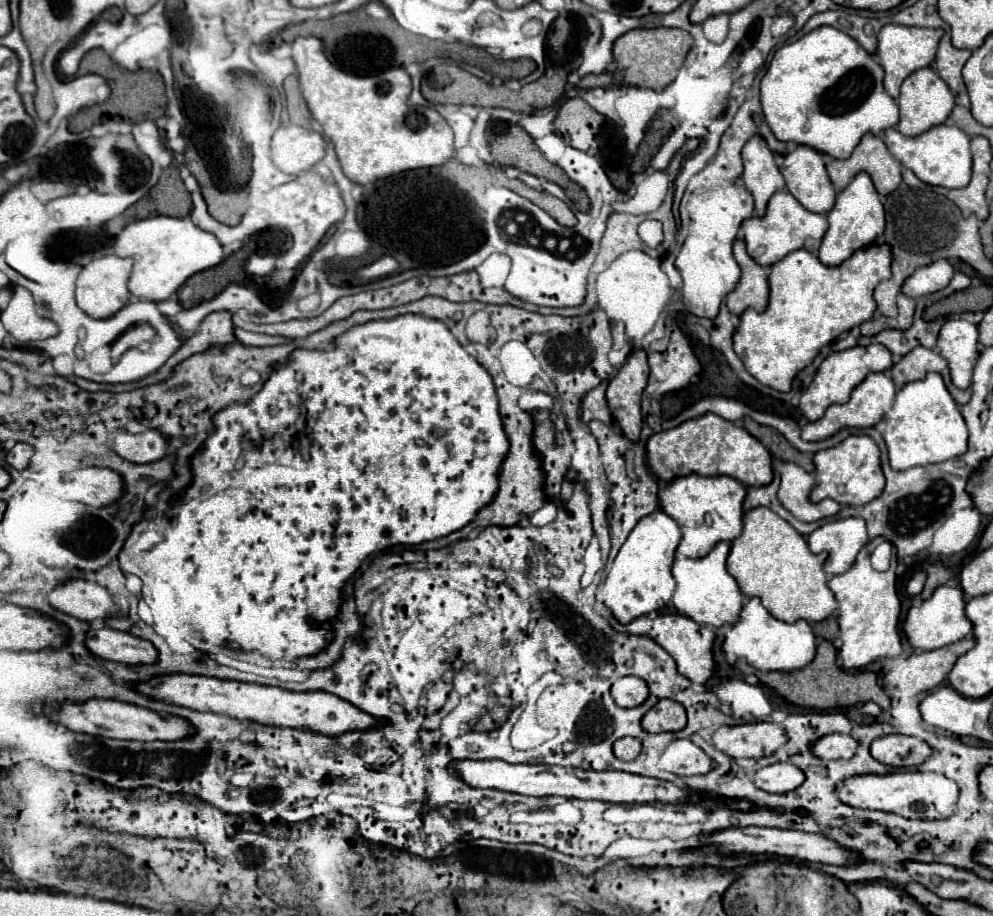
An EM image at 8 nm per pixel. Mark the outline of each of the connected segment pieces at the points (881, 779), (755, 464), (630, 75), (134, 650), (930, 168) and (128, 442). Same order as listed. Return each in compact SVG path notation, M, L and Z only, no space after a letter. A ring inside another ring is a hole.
M895 772L895 774L857 774L837 786L837 798L855 808L893 812L915 820L935 820L953 814L959 786L943 774Z
M703 414L691 418L671 430L653 434L647 442L647 464L661 480L673 480L677 476L731 476L741 484L753 488L769 484L773 478L771 472L771 454L767 448L753 438L745 428L737 428L733 422L717 416Z
M637 28L625 32L615 40L613 58L617 62L617 72L621 76L627 76L627 80L631 80L633 86L643 86L661 92L663 88L667 88L667 84L675 80L675 70L681 68L691 44L691 34L679 28Z
M89 628L85 634L85 646L91 654L103 660L123 662L131 666L151 664L157 660L157 650L153 648L151 642L113 628L99 628L99 630Z
M939 124L929 128L927 132L919 134L919 136L903 136L897 128L887 128L883 132L883 142L887 146L887 150L909 170L915 172L915 176L927 184L933 186L945 186L945 188L961 188L967 186L971 179L971 139L961 128L953 126L953 124Z
M125 430L113 432L115 454L135 464L161 460L165 456L165 448L167 448L167 442L157 430L145 430L139 434L129 434Z

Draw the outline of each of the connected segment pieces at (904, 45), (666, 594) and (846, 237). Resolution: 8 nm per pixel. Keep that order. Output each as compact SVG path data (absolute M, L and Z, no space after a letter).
M887 24L881 28L879 32L879 48L877 48L877 58L879 64L885 70L885 90L897 98L899 96L899 88L903 84L903 80L913 74L919 68L925 68L933 62L935 54L937 54L937 46L939 40L943 36L943 30L935 30L935 28L919 28L919 26L899 26L899 24Z
M655 510L653 514L637 522L637 526L631 530L625 544L621 546L617 558L613 560L613 566L603 582L603 602L613 612L617 622L627 624L633 618L663 608L671 600L675 590L675 582L671 576L673 554L679 542L681 528L661 510Z
M867 172L857 174L853 182L837 194L837 202L829 210L827 220L829 220L829 230L825 232L825 238L819 248L819 260L825 266L839 266L847 258L851 258L853 252L867 248L879 240L879 236L885 230L885 212Z

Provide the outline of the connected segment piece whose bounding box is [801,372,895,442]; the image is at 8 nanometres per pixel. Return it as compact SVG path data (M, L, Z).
M871 372L851 392L851 398L845 404L833 404L833 406L827 408L827 412L823 414L823 418L805 424L803 430L801 430L801 436L805 440L815 442L815 440L825 440L825 438L833 436L841 428L869 428L869 426L875 426L883 418L885 406L893 404L893 398L895 398L895 384L893 384L893 380L885 372Z

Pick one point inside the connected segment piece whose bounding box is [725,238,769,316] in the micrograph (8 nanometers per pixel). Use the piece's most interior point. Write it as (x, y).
(752, 291)

